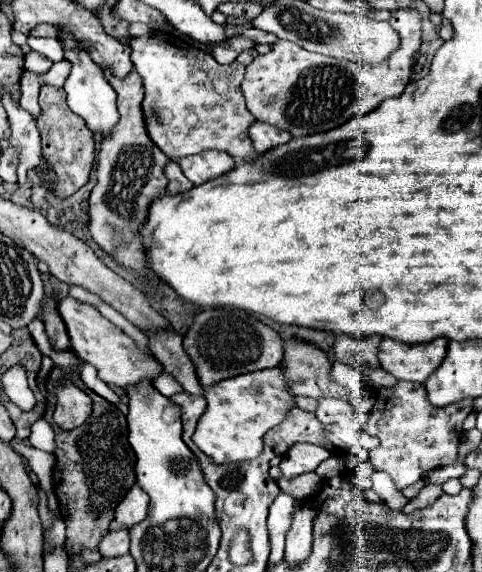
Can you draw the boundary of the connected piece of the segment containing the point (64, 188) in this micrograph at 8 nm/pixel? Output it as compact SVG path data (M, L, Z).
M49 84L41 86L39 106L41 106L41 116L35 118L35 124L43 140L43 158L47 168L57 174L57 182L53 184L53 194L59 198L67 198L89 180L89 170L95 158L93 132L75 112L71 112L71 108L65 102L65 92L55 86Z

